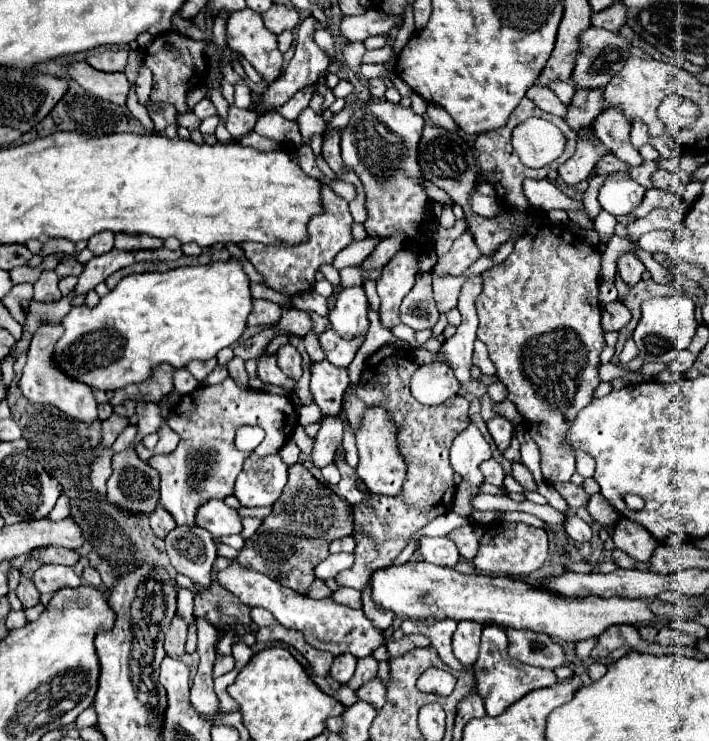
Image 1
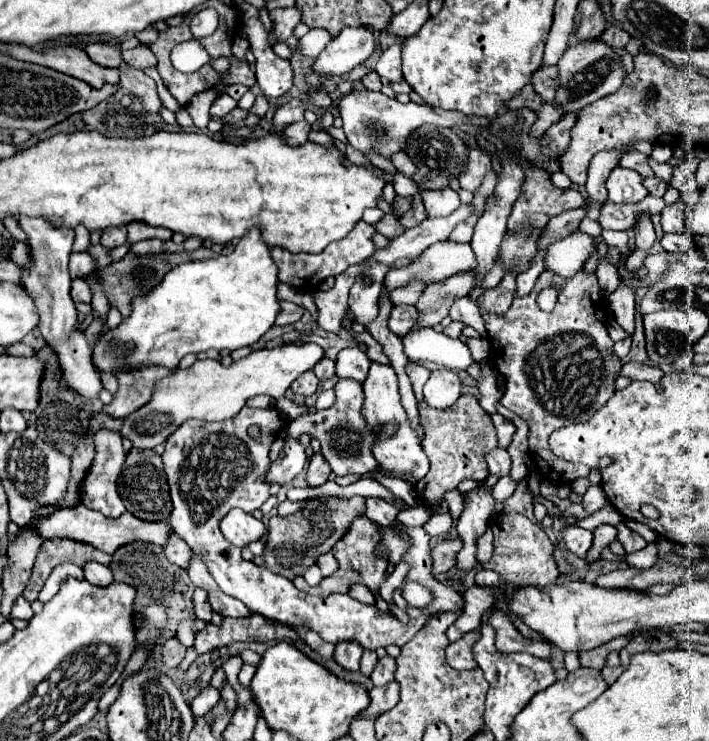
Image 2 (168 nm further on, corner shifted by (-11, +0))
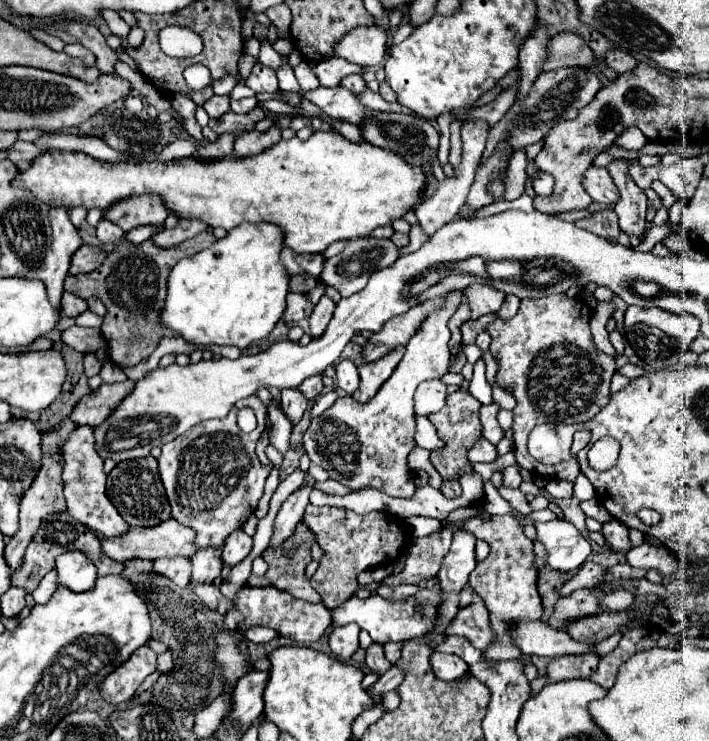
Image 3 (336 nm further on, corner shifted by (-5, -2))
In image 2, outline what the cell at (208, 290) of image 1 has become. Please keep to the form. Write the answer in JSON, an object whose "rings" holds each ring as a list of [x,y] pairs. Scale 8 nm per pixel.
{"rings":[[[251,229],[233,249],[231,255],[217,255],[205,261],[191,261],[173,267],[149,293],[143,293],[131,301],[131,315],[125,317],[117,327],[97,335],[91,359],[101,373],[129,373],[147,365],[161,365],[175,369],[187,353],[201,353],[207,349],[241,349],[259,341],[269,331],[279,313],[277,303],[277,267],[269,255],[269,247],[261,241],[259,229]]]}

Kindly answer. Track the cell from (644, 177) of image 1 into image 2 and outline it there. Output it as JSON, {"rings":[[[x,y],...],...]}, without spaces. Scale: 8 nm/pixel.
{"rings":[[[649,177],[649,179],[643,179],[643,185],[647,187],[649,195],[655,195],[655,197],[663,197],[665,191],[667,191],[667,183],[661,181],[659,177]]]}

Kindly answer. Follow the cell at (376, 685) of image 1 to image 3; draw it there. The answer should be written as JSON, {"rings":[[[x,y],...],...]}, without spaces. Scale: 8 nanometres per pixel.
{"rings":[[[371,643],[367,647],[367,659],[365,659],[365,663],[367,663],[367,667],[371,671],[377,671],[377,673],[385,673],[391,667],[391,663],[387,661],[387,657],[383,655],[383,645],[377,645],[377,643]]]}

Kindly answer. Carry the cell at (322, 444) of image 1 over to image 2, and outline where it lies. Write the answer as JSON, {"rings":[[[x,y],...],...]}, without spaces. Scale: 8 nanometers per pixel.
{"rings":[[[315,453],[309,461],[309,469],[307,469],[307,481],[311,487],[319,487],[327,481],[331,473],[331,467],[327,463],[327,459],[323,457],[323,453]]]}

